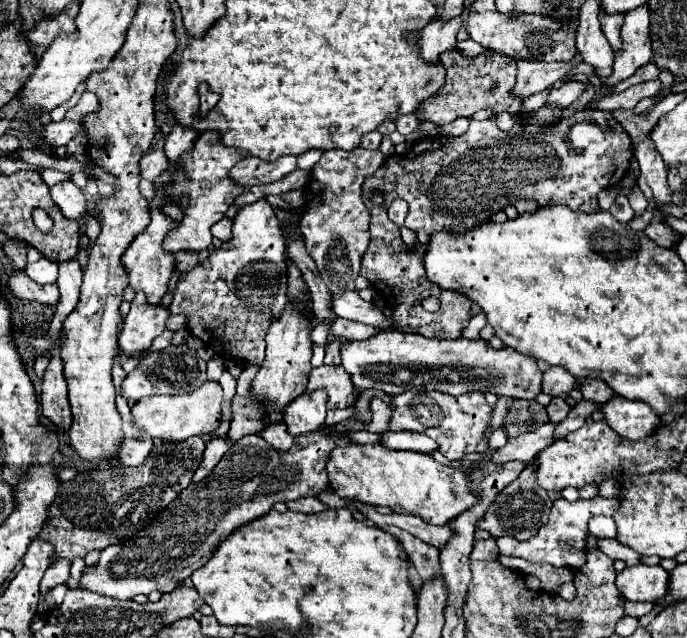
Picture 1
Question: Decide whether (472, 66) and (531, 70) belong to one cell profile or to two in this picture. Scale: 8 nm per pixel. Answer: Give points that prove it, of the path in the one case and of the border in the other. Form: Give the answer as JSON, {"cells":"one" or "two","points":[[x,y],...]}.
{"cells":"two","points":[[515,62],[517,67],[517,83],[514,85],[514,88],[512,89],[511,96],[515,98],[520,98],[522,100]]}

